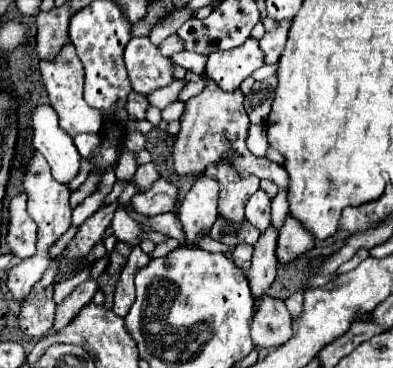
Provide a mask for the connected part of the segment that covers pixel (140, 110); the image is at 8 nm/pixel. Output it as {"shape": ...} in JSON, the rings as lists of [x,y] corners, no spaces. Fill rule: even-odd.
{"shape":[[[132,91],[130,97],[128,97],[128,103],[126,103],[126,111],[128,111],[130,115],[134,115],[136,121],[142,121],[148,105],[150,105],[150,103],[148,103],[146,97],[140,97],[140,95],[136,95],[136,93]]]}

